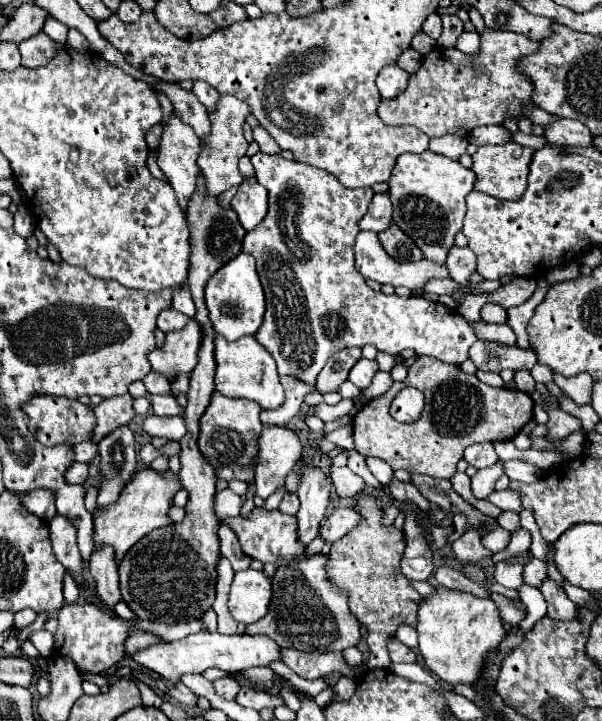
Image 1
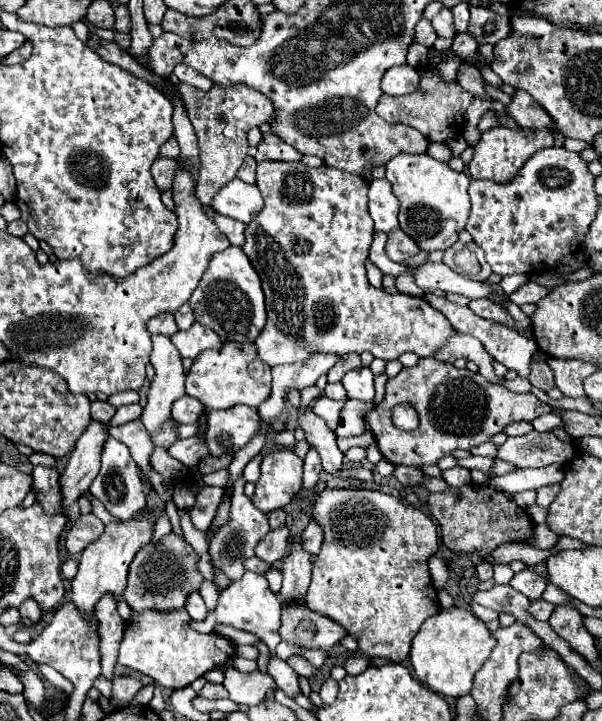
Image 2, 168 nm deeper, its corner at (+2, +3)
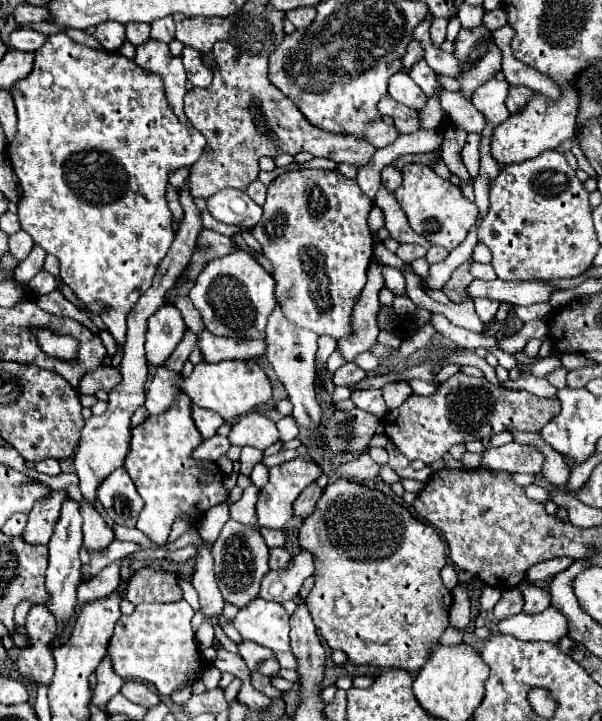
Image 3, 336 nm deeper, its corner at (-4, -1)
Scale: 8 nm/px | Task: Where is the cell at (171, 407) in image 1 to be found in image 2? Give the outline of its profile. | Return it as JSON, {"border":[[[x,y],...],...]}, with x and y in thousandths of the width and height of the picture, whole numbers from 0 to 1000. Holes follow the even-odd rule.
{"border":[[[304,549],[297,555],[287,558],[287,566],[284,566],[284,580],[297,588],[324,588],[331,583],[337,571],[337,560],[331,560],[324,552],[317,549]]]}

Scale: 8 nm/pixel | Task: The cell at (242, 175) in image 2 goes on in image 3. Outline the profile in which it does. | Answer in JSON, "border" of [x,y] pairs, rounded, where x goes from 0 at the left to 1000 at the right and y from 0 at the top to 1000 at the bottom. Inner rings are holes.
{"border":[[[424,250],[414,261],[410,261],[410,269],[414,275],[424,280],[424,283],[437,283],[440,280],[440,272],[444,272],[444,258],[437,258],[430,250]]]}

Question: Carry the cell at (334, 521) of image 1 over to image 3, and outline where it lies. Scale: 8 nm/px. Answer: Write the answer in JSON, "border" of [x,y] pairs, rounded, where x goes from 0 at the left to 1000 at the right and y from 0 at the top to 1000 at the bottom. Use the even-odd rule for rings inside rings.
{"border":[[[497,766],[470,791],[450,791],[440,796],[440,804],[434,807],[430,827],[437,832],[453,832],[470,838],[473,832],[487,832],[507,802],[520,796],[520,771],[513,766]]]}

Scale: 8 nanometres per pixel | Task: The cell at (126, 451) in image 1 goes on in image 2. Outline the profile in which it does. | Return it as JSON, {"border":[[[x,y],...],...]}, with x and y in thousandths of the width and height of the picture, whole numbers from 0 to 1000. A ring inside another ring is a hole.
{"border":[[[178,607],[174,619],[171,619],[171,632],[168,632],[168,652],[164,652],[161,663],[151,669],[148,682],[174,699],[174,705],[184,710],[184,716],[191,716],[198,721],[214,721],[218,716],[224,716],[231,707],[241,705],[244,685],[241,685],[241,674],[234,669],[234,652],[228,646],[228,641],[221,638],[214,621],[204,613],[191,610],[191,607]]]}

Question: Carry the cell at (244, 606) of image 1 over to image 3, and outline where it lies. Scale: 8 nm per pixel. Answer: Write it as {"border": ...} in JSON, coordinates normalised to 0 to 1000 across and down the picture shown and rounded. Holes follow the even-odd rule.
{"border":[[[434,829],[420,832],[414,843],[397,846],[387,868],[400,877],[407,888],[440,896],[453,904],[480,902],[480,854],[467,838],[440,835]]]}

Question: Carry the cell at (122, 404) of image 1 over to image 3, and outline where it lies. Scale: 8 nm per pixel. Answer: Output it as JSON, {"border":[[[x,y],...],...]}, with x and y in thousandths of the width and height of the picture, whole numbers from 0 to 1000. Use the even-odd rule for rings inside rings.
{"border":[[[88,680],[81,693],[68,693],[68,699],[55,702],[55,707],[48,710],[45,730],[35,738],[35,746],[45,755],[78,755],[85,749],[105,693],[111,693],[111,685],[105,680],[101,682]]]}

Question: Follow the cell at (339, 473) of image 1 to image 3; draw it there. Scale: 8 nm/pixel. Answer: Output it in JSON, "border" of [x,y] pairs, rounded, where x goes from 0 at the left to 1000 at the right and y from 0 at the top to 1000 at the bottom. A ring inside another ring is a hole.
{"border":[[[460,416],[460,424],[453,430],[453,436],[447,438],[444,455],[440,455],[444,472],[447,472],[447,488],[444,488],[444,499],[450,502],[460,524],[470,530],[480,555],[487,558],[487,577],[493,583],[497,591],[510,594],[510,596],[523,596],[533,588],[533,563],[523,552],[523,488],[527,488],[527,463],[513,460],[507,455],[490,452],[487,447],[480,447],[467,430],[467,422]]]}

